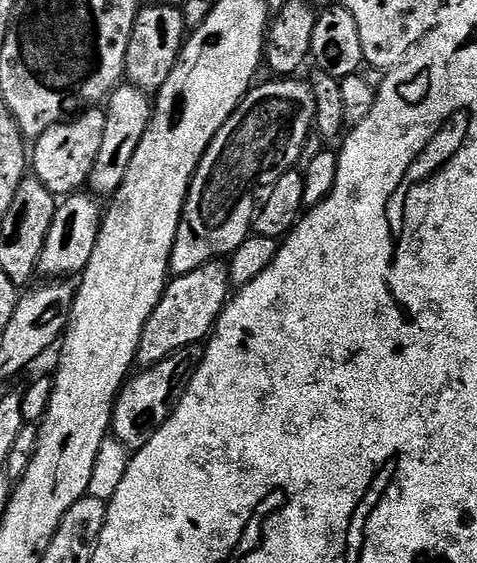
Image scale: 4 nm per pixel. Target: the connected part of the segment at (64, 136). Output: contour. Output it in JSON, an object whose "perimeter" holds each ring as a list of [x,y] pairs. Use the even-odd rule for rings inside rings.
{"perimeter":[[[87,108],[66,120],[59,122],[56,126],[51,126],[39,138],[34,139],[33,153],[30,155],[29,162],[33,167],[34,177],[49,188],[49,192],[56,196],[66,196],[82,191],[88,185],[93,164],[97,160],[97,152],[101,152],[101,136],[105,136],[106,113],[99,108]]]}

